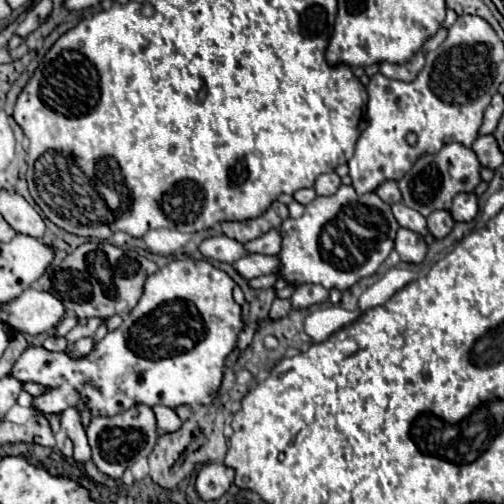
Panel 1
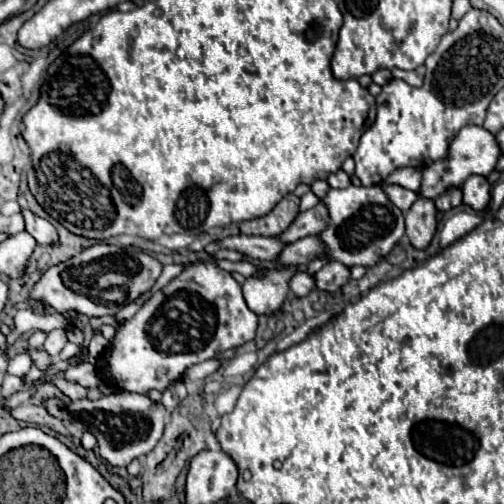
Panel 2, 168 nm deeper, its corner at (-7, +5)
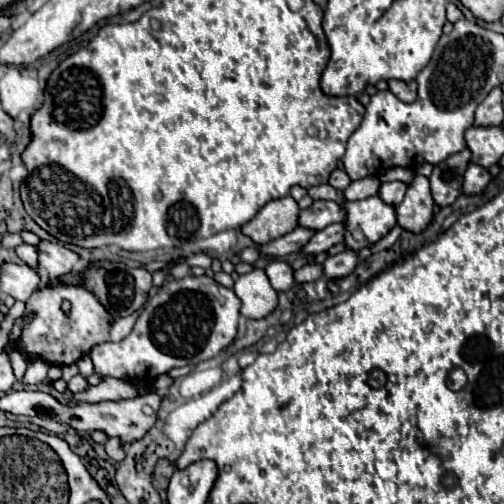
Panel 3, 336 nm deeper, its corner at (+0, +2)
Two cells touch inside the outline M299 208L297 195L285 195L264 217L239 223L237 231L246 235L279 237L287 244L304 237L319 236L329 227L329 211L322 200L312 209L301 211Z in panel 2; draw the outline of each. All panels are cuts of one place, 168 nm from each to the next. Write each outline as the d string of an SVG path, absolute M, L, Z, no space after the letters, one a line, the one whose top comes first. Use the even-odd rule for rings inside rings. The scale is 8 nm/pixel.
M285 195L264 217L239 223L237 231L246 235L279 237L296 220L298 212L301 212L299 208L300 198L297 195Z
M321 200L312 209L298 212L296 220L293 221L286 232L279 236L279 239L284 244L294 243L304 237L319 236L319 233L328 227L329 211Z

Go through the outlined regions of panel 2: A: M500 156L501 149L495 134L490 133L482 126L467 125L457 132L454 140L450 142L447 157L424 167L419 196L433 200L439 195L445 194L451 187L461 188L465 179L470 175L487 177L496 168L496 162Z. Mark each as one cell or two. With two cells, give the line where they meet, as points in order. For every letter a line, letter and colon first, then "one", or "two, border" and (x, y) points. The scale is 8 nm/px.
A: one

